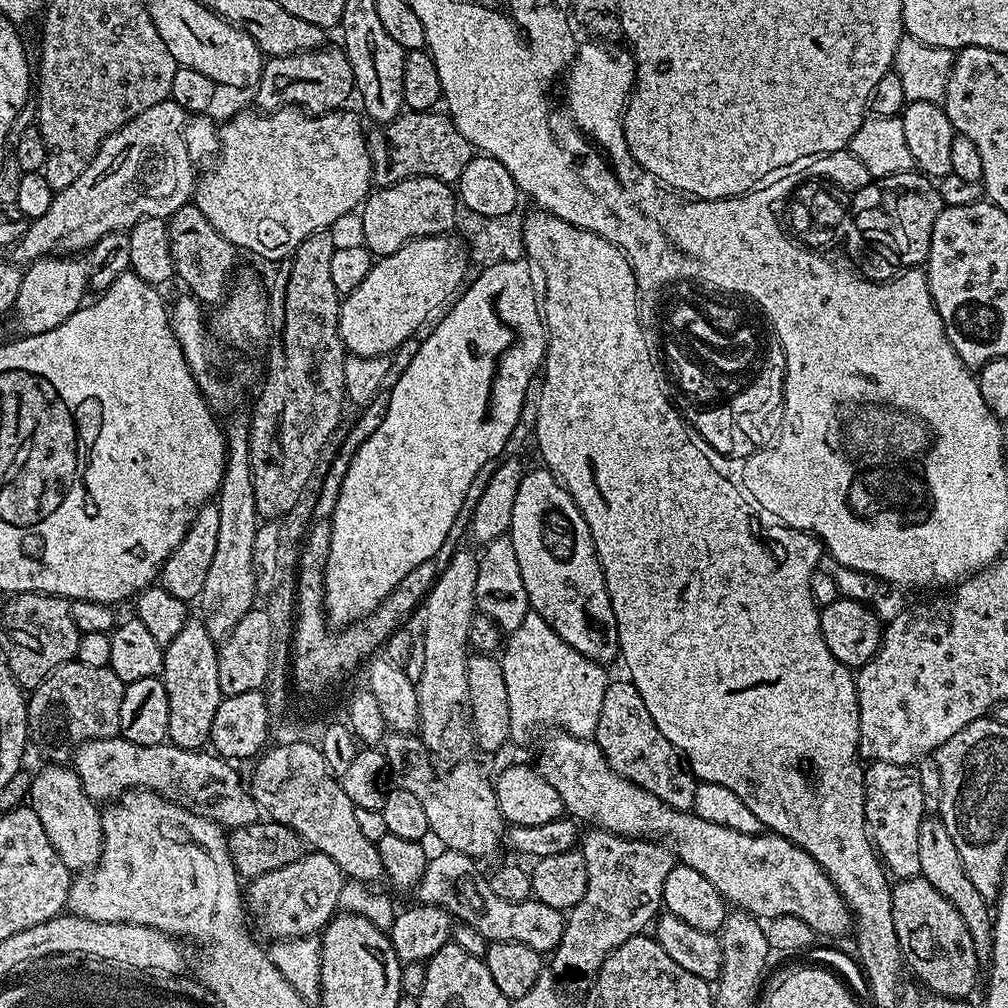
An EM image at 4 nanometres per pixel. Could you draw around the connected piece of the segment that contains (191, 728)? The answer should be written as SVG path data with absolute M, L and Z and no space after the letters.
M196 618L178 630L174 642L164 649L164 670L162 679L166 686L166 698L170 702L170 726L168 740L180 748L200 750L209 743L214 716L221 702L218 686L217 641L206 630L206 626Z

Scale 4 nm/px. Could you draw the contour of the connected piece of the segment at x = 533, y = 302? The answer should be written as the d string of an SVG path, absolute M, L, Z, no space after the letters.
M518 258L514 262L489 264L481 272L484 273L472 285L469 283L451 301L450 307L439 317L441 320L437 322L436 329L417 346L416 353L409 358L408 365L400 372L400 377L398 377L398 372L395 377L396 385L394 385L394 380L388 392L386 418L382 418L382 426L378 426L378 430L374 430L374 434L370 434L370 438L366 438L366 442L356 446L356 453L350 462L350 470L346 470L342 490L338 494L336 505L332 511L330 552L326 558L326 570L324 571L324 611L327 619L333 625L347 626L352 621L359 620L365 614L372 612L400 585L402 578L406 578L406 574L410 574L410 570L414 570L422 562L436 560L439 557L439 552L443 550L444 543L447 542L448 535L451 534L452 527L455 526L456 519L459 518L460 511L464 508L464 499L467 498L468 491L471 490L472 483L476 480L476 475L483 470L484 464L490 463L495 456L500 458L505 455L505 453L503 454L504 447L510 444L514 426L518 426L526 390L532 379L541 371L544 355L548 353L548 329L544 326L542 308L538 303L537 285L536 288L532 285L534 268L527 259Z

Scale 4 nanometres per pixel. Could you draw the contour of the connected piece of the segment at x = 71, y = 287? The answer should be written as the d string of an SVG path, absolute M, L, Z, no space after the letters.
M68 254L44 256L33 260L23 269L22 286L18 289L18 298L14 309L16 328L21 337L34 334L46 334L46 330L54 330L77 312L85 303L84 292L88 287L88 266L80 258Z

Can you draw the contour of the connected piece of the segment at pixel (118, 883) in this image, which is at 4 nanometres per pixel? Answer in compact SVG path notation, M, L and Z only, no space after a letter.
M133 790L121 796L119 800L109 803L101 811L100 821L102 822L102 834L104 835L102 854L95 868L81 871L73 879L70 890L68 891L68 902L66 905L67 911L71 915L90 918L94 922L134 923L138 926L152 927L154 930L162 931L165 935L173 938L189 936L187 938L189 941L195 942L202 948L204 977L207 977L207 980L212 984L212 988L215 989L217 994L218 986L226 986L230 980L236 980L234 978L236 974L238 974L238 978L240 978L240 974L248 976L248 982L252 982L252 978L262 980L262 984L266 982L266 978L270 978L270 974L274 976L274 962L268 957L268 953L263 947L260 949L252 941L252 936L248 933L247 926L244 925L244 916L246 920L246 904L242 899L242 880L232 862L231 850L228 848L228 836L221 825L215 824L214 821L208 820L205 816L194 814L190 810L186 810L182 806L170 802L166 798L162 798L156 792L145 792L143 790Z

